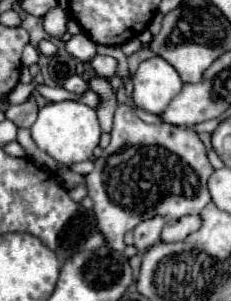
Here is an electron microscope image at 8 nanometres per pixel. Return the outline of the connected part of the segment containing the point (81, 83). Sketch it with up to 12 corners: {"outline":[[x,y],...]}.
{"outline":[[71,76],[63,88],[71,92],[85,92],[87,84],[81,76]]}

